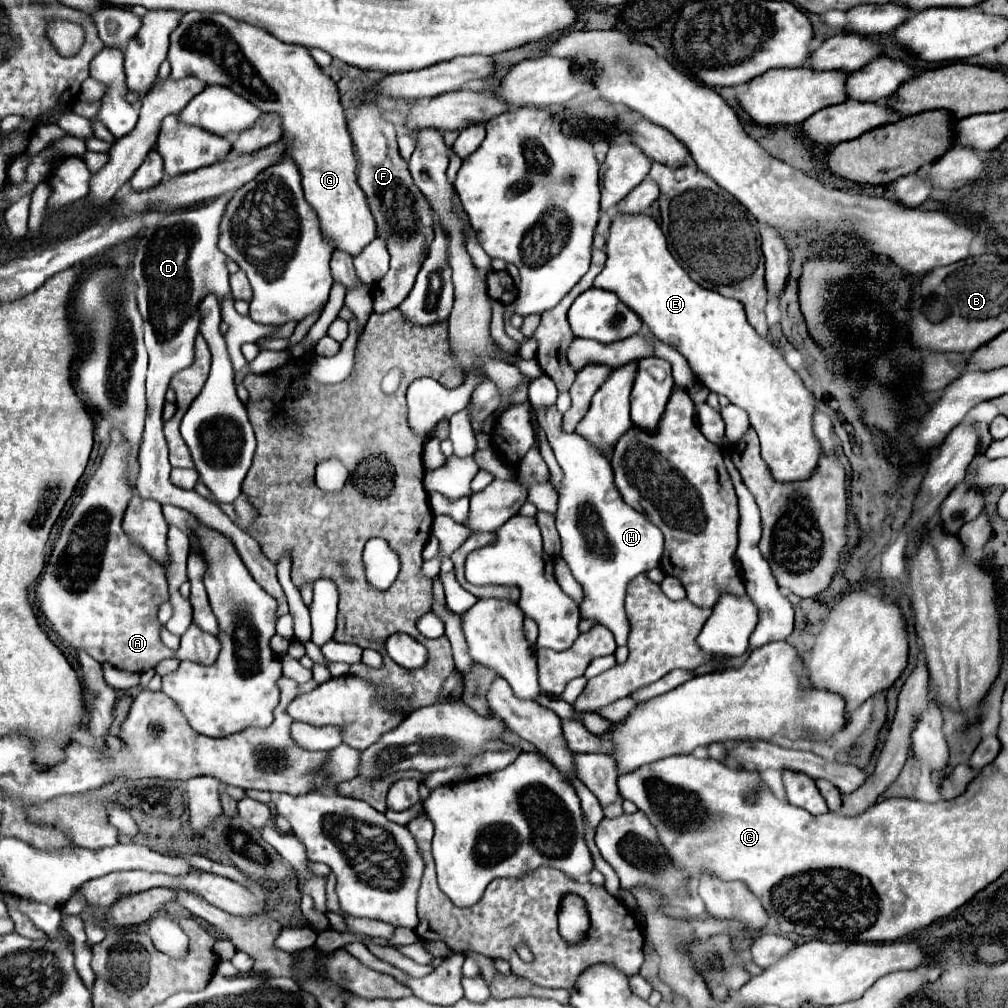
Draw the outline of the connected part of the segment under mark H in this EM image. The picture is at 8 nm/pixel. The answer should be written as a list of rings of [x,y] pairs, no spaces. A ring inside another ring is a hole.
[[[548,407],[538,415],[540,427],[544,429],[554,455],[564,469],[564,481],[560,487],[556,529],[562,539],[562,559],[568,563],[574,579],[584,589],[584,601],[580,613],[584,619],[596,619],[608,627],[618,645],[626,645],[628,617],[624,613],[626,585],[640,573],[646,573],[660,565],[664,535],[652,525],[642,513],[622,501],[614,485],[610,461],[600,457],[588,441],[576,433],[568,435],[562,431],[560,413],[556,407]]]

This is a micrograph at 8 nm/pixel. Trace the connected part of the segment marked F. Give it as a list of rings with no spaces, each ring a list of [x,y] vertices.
[[[368,103],[360,105],[358,117],[352,121],[350,129],[354,147],[360,157],[358,185],[368,197],[368,207],[374,215],[378,237],[386,241],[390,253],[390,269],[378,281],[378,285],[374,285],[372,291],[374,311],[386,313],[398,307],[410,293],[414,279],[422,267],[422,261],[428,255],[430,243],[434,239],[434,219],[430,213],[432,209],[422,191],[416,193],[416,185],[408,171],[408,163],[398,153],[396,129],[382,117],[382,111]]]

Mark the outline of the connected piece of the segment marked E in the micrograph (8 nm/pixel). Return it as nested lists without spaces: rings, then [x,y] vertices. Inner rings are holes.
[[[616,215],[610,227],[606,253],[608,253],[606,267],[594,279],[594,287],[614,291],[624,301],[624,305],[628,305],[662,343],[670,345],[672,349],[676,349],[686,357],[694,375],[710,391],[716,391],[718,395],[726,395],[730,403],[742,407],[748,413],[750,425],[756,429],[760,437],[762,459],[768,463],[772,475],[778,481],[800,481],[802,477],[810,477],[820,457],[820,443],[812,433],[814,397],[804,387],[798,373],[788,367],[780,351],[752,329],[752,325],[746,319],[744,305],[736,299],[722,297],[716,291],[696,285],[668,251],[668,243],[660,225],[648,215],[638,215],[638,217]]]

